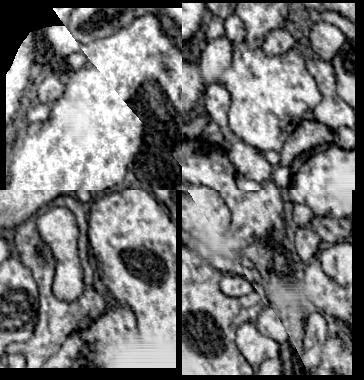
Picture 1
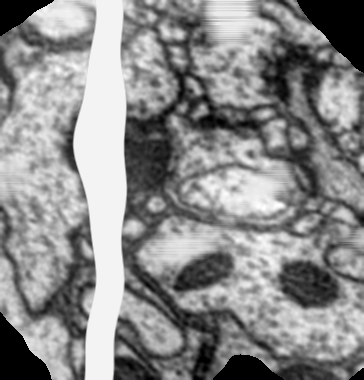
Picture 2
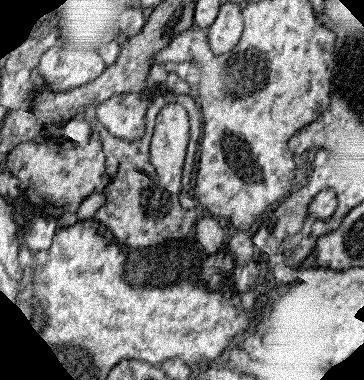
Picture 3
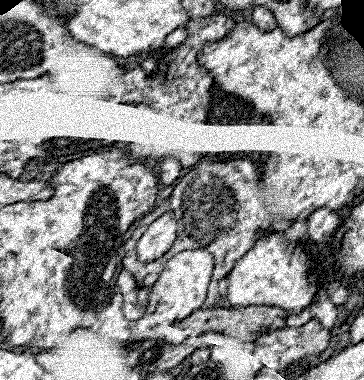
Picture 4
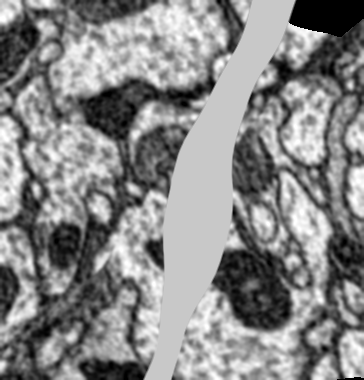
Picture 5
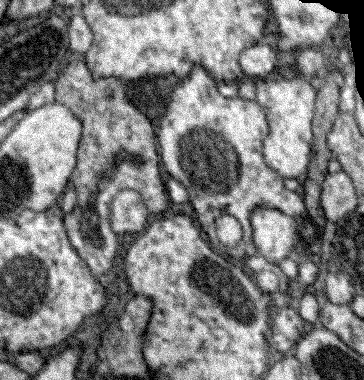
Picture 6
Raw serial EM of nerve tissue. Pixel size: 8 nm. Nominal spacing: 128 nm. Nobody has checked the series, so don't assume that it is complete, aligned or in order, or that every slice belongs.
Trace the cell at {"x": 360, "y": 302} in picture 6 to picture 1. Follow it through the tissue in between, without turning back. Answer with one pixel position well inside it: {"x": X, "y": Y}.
{"x": 347, "y": 263}

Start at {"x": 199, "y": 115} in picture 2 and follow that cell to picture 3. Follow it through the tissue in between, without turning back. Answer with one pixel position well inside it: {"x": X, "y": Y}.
{"x": 87, "y": 210}

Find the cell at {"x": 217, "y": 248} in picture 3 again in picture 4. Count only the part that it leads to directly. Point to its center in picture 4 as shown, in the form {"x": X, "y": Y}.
{"x": 170, "y": 168}

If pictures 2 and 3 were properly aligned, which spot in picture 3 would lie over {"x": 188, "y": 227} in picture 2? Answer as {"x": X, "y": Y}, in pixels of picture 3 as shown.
{"x": 211, "y": 189}

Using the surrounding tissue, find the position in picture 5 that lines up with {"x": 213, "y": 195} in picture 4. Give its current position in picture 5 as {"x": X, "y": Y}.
{"x": 161, "y": 153}

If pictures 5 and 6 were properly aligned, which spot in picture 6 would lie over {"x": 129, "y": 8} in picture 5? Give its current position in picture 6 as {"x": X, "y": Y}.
{"x": 157, "y": 4}

